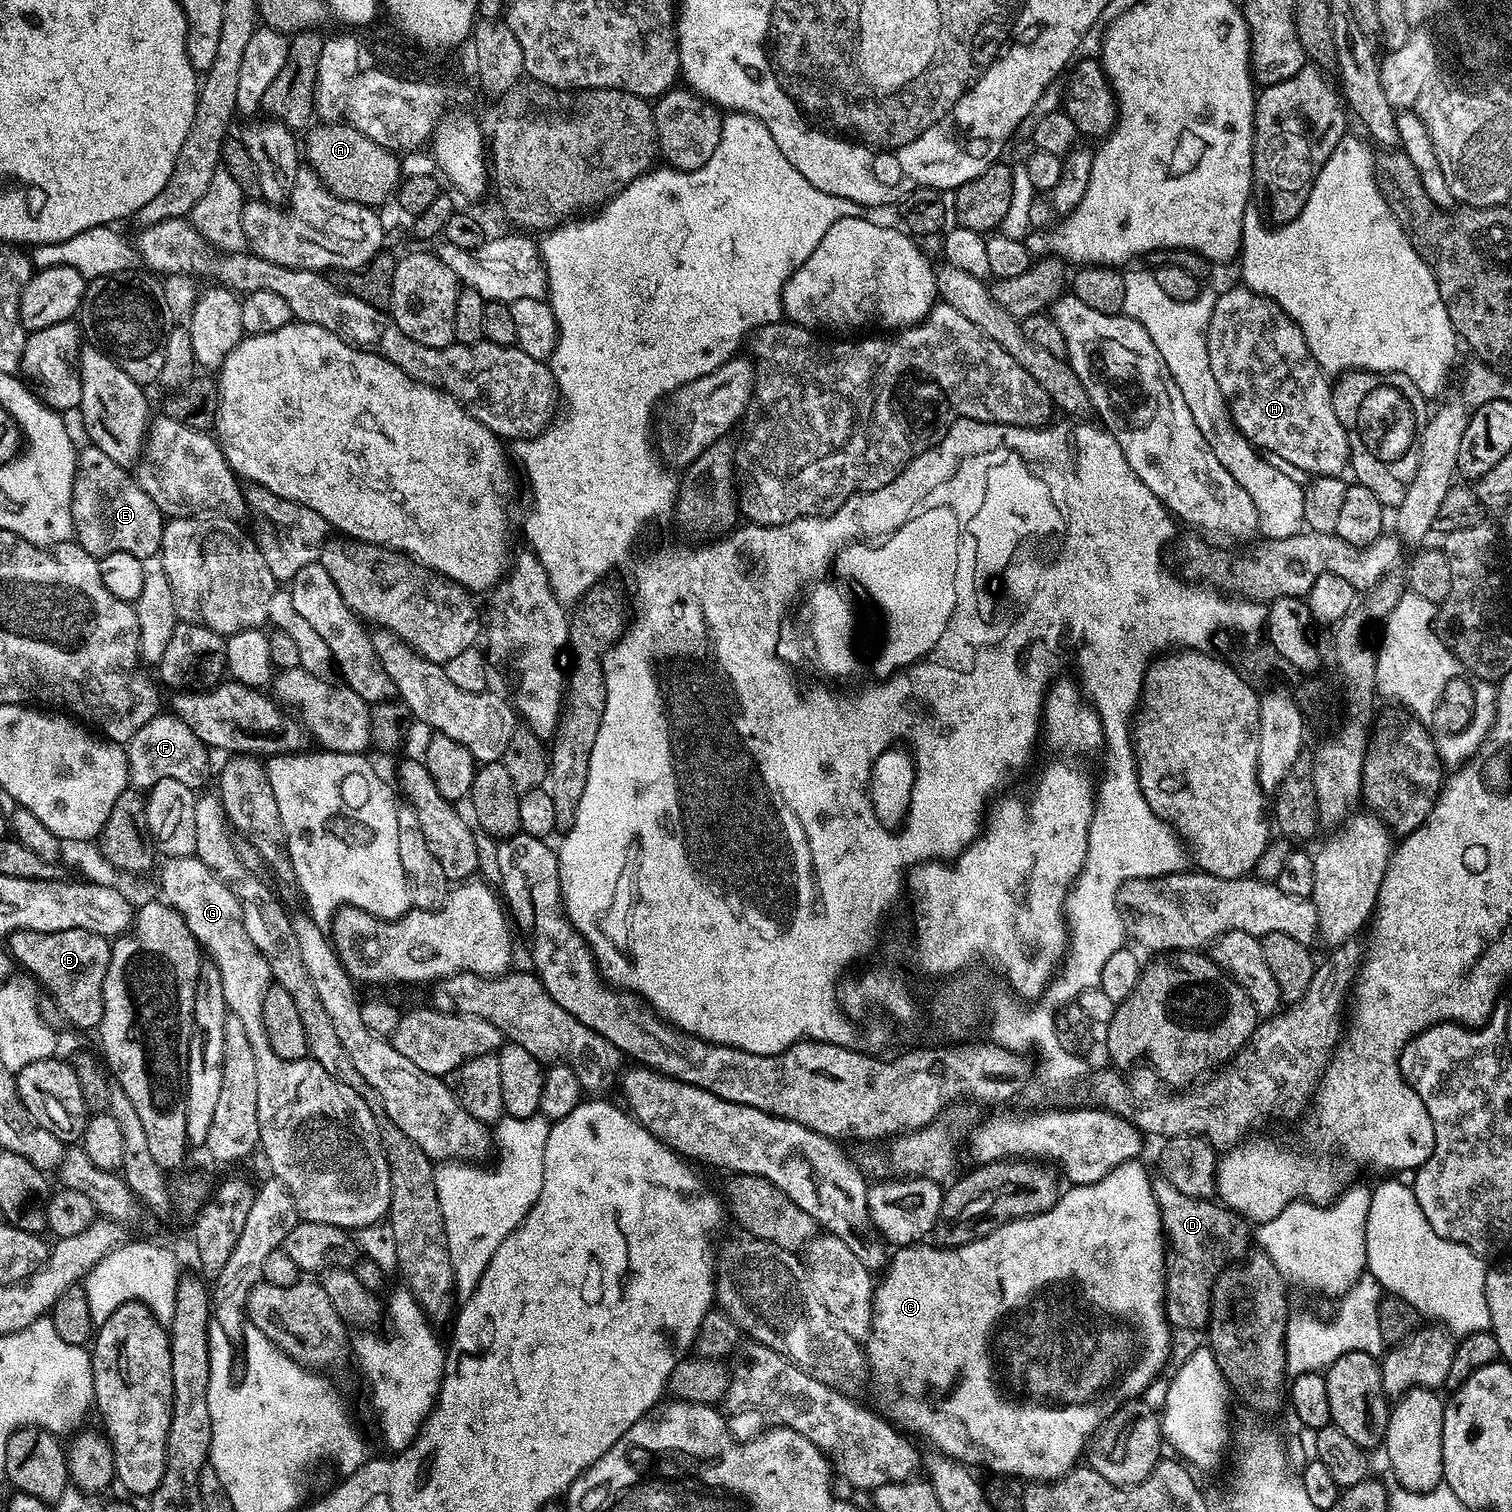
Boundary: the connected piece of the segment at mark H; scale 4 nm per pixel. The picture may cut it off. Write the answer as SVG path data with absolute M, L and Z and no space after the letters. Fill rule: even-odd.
M1238 284L1238 286L1230 288L1224 293L1221 291L1217 295L1214 310L1211 312L1210 322L1208 323L1207 357L1210 358L1210 368L1213 371L1214 380L1217 382L1219 389L1222 390L1225 400L1228 401L1228 408L1231 410L1236 429L1247 437L1250 444L1261 451L1286 459L1286 462L1293 463L1294 466L1302 469L1305 474L1310 476L1340 476L1344 474L1351 461L1351 448L1349 446L1349 436L1346 434L1340 420L1338 420L1338 416L1334 414L1331 381L1327 373L1323 372L1320 364L1312 356L1301 328L1273 299L1263 293L1253 291L1244 284Z

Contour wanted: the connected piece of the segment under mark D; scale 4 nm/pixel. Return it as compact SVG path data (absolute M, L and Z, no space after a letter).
M1163 1178L1155 1181L1154 1191L1160 1207L1160 1222L1170 1245L1164 1282L1164 1307L1168 1323L1173 1329L1203 1329L1208 1322L1208 1312L1212 1309L1212 1288L1216 1285L1220 1269L1226 1264L1224 1244L1220 1240L1236 1240L1240 1232L1235 1222L1224 1213L1225 1205L1215 1199L1182 1194Z

